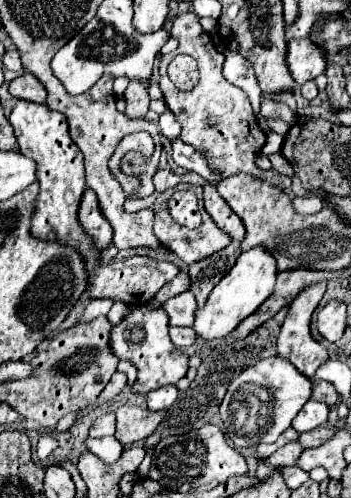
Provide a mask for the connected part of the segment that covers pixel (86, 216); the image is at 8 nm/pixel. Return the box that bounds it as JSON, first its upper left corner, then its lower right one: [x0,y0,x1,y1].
[79,190,113,250]

